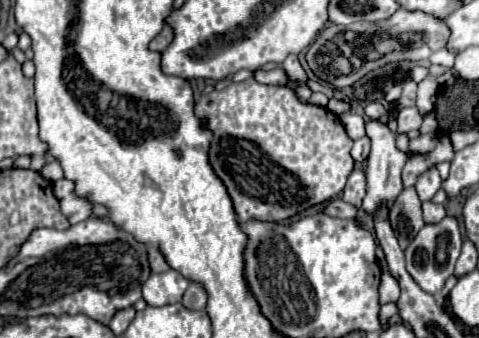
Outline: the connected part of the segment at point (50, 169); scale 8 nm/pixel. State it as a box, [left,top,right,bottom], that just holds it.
[40,158,62,182]

